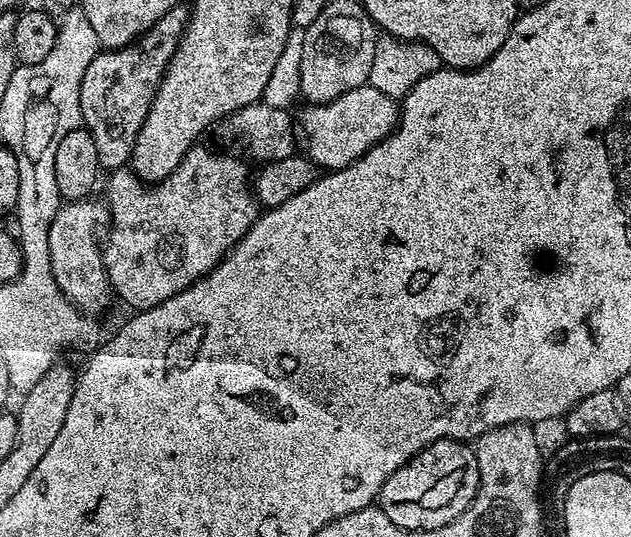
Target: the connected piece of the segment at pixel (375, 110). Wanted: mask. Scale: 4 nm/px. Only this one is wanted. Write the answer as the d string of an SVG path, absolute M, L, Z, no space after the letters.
M370 82L357 86L324 104L307 104L304 109L299 118L297 116L297 124L301 129L302 139L304 141L307 139L305 155L320 170L347 168L355 160L360 160L370 148L377 146L385 137L395 131L401 111L396 97L381 94L381 90L377 90Z

